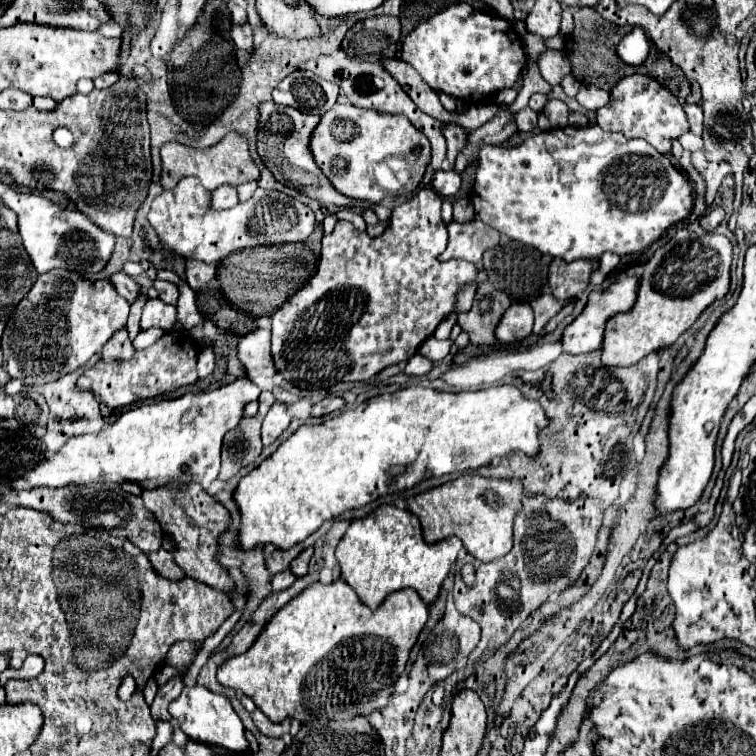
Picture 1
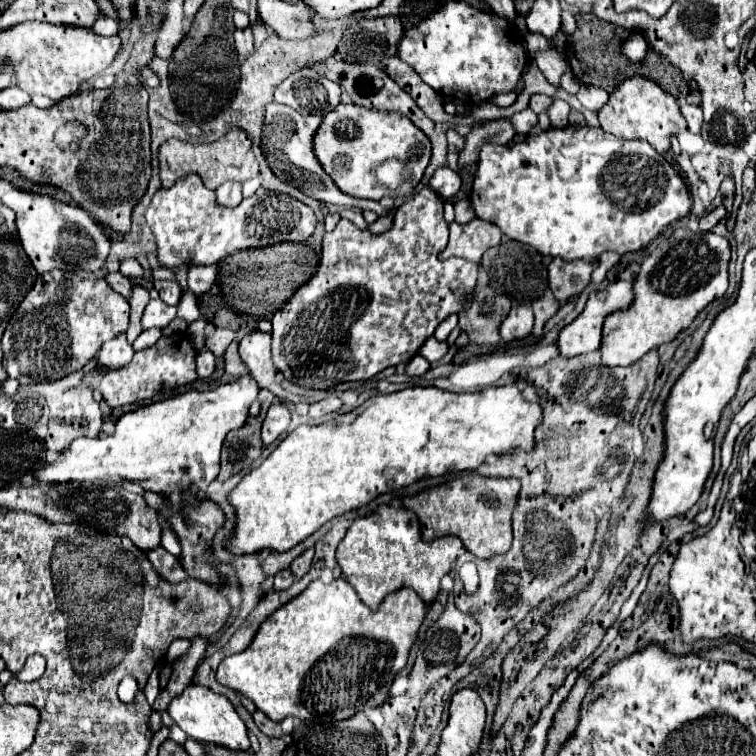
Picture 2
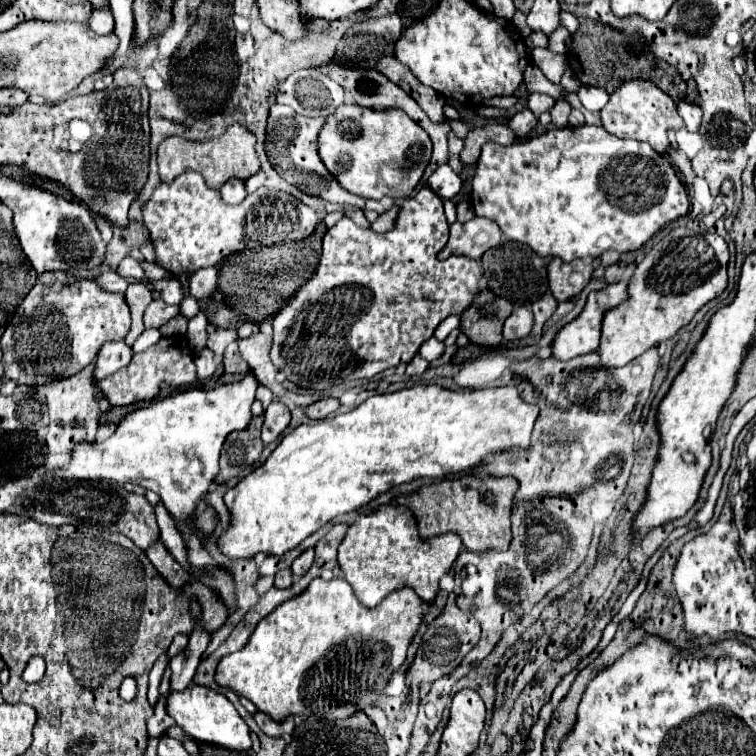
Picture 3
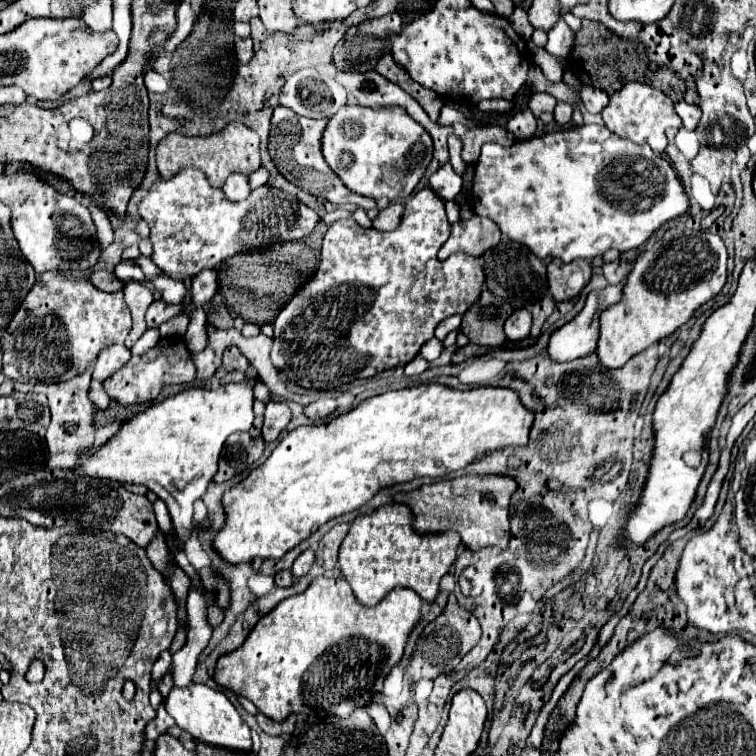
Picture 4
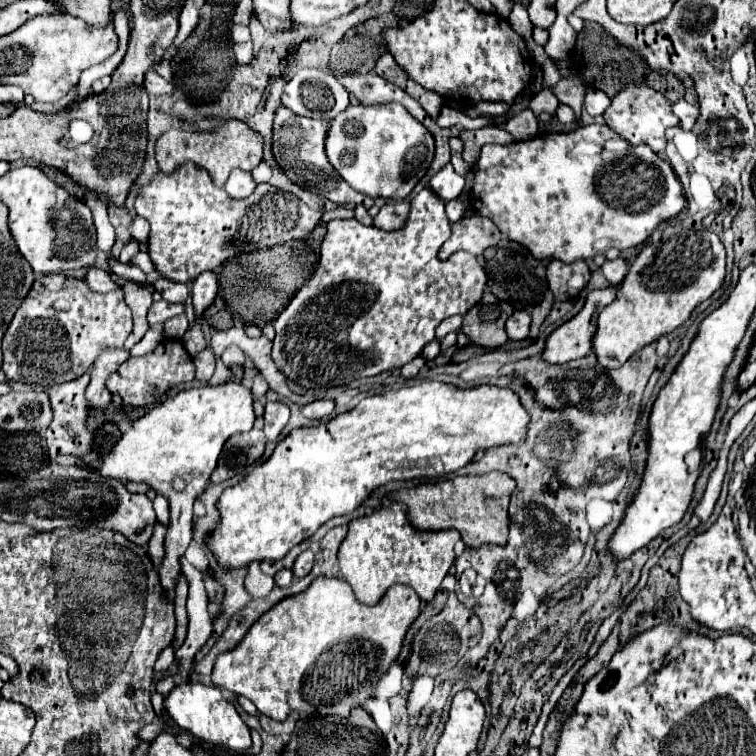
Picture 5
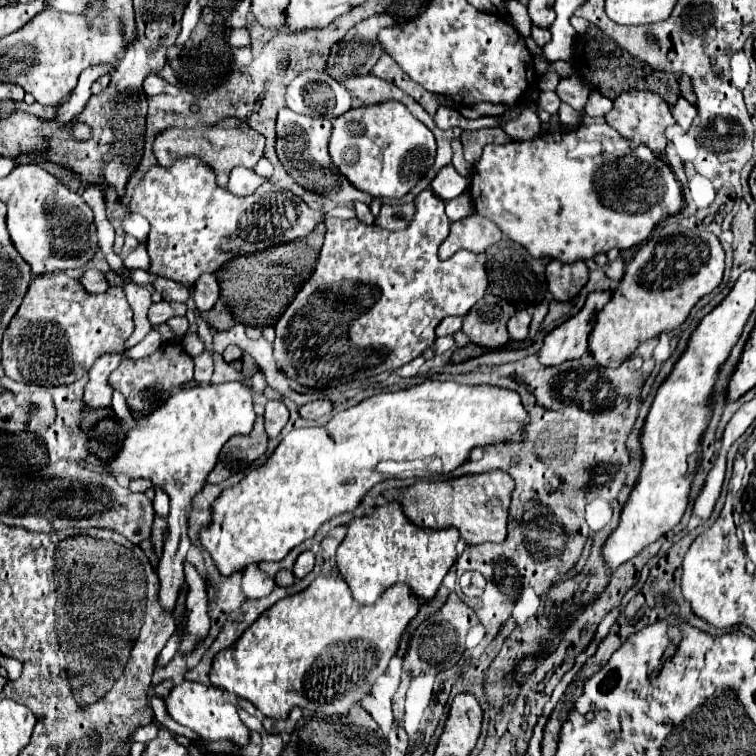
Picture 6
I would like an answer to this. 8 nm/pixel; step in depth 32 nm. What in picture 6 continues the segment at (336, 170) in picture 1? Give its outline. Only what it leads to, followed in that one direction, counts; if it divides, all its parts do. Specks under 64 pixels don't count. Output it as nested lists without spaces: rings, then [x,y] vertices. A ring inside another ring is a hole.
[[[398,102],[350,108],[348,112],[334,118],[328,152],[332,164],[342,176],[350,180],[350,184],[354,184],[354,188],[374,198],[402,198],[418,184],[420,178],[424,178],[430,164],[434,162],[434,134],[424,124],[418,124],[418,120],[406,112],[406,106]]]

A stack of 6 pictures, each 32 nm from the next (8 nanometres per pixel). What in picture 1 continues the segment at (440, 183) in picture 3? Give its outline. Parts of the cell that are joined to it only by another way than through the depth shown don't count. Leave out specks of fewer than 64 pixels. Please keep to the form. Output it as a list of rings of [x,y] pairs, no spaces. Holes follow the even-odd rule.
[[[438,170],[438,172],[434,172],[430,186],[432,186],[442,198],[452,198],[452,196],[456,196],[456,194],[460,192],[462,178],[460,178],[454,170],[448,170],[448,172]]]

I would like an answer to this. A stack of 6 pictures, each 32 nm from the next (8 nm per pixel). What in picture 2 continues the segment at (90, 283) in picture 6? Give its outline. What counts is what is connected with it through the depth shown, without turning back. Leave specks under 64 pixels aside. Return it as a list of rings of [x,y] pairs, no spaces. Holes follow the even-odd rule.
[[[112,272],[112,274],[106,276],[106,282],[108,282],[108,284],[110,284],[118,294],[122,294],[124,298],[130,298],[132,288],[134,288],[134,282],[132,282],[130,278],[122,276],[120,272]]]

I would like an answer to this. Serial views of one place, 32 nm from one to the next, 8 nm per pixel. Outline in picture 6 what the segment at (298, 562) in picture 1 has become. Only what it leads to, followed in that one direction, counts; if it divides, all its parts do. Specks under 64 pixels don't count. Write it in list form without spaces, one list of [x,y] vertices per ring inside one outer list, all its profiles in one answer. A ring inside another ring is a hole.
[[[306,550],[306,552],[302,552],[302,554],[298,556],[292,572],[294,572],[296,578],[304,578],[312,568],[314,568],[314,552],[312,552],[312,550]]]

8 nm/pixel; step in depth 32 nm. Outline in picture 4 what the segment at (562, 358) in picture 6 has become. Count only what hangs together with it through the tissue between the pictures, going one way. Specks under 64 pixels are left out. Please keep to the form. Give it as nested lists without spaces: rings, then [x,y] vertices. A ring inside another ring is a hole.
[[[624,284],[606,286],[604,290],[594,290],[586,298],[584,310],[562,328],[558,328],[548,344],[548,356],[558,362],[568,362],[596,350],[598,332],[600,332],[600,314],[610,306],[622,300]]]

